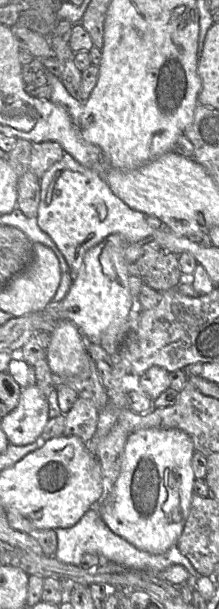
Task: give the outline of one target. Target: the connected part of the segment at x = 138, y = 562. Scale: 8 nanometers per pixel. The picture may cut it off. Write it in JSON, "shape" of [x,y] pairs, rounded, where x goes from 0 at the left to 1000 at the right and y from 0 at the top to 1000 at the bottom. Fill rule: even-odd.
{"shape":[[[447,831],[397,837],[338,864],[320,867],[260,867],[251,869],[251,874],[260,877],[265,887],[251,915],[292,926],[356,929],[379,911],[406,906],[443,908],[457,911],[457,915],[557,929],[708,943],[740,943],[785,928],[826,928],[863,941],[849,954],[858,954],[868,961],[886,961],[900,949],[918,946],[890,938],[854,915],[826,908],[808,895],[781,897],[744,910],[689,910],[630,901],[575,885],[516,875],[466,854],[447,841]]]}

